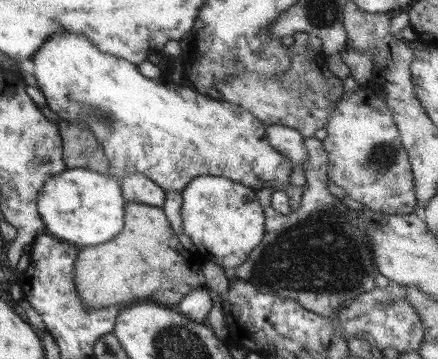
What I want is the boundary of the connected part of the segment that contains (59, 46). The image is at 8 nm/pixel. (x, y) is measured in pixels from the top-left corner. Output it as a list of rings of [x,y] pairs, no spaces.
[[[61,33],[51,35],[39,47],[39,50],[35,51],[32,56],[34,64],[34,77],[37,81],[37,88],[43,92],[49,108],[52,110],[57,121],[63,122],[84,122],[88,126],[88,130],[91,130],[98,142],[103,145],[105,155],[111,164],[109,169],[109,176],[115,177],[118,180],[124,178],[129,174],[139,173],[143,174],[149,179],[159,183],[159,186],[167,191],[182,191],[193,178],[197,178],[203,175],[219,175],[225,178],[230,178],[233,182],[239,182],[243,186],[251,187],[253,190],[261,190],[262,188],[270,188],[271,190],[285,191],[290,187],[290,175],[293,172],[293,162],[287,159],[283,154],[280,154],[271,143],[267,140],[266,124],[261,120],[255,118],[253,114],[250,114],[248,110],[243,109],[241,106],[230,104],[229,102],[222,102],[218,97],[210,97],[209,95],[200,94],[199,91],[193,90],[193,88],[186,88],[183,90],[171,90],[171,86],[167,84],[164,77],[159,79],[149,79],[139,71],[138,65],[129,62],[123,58],[115,57],[111,54],[102,53],[97,49],[95,44],[89,42],[89,37],[83,34],[77,33]]]

